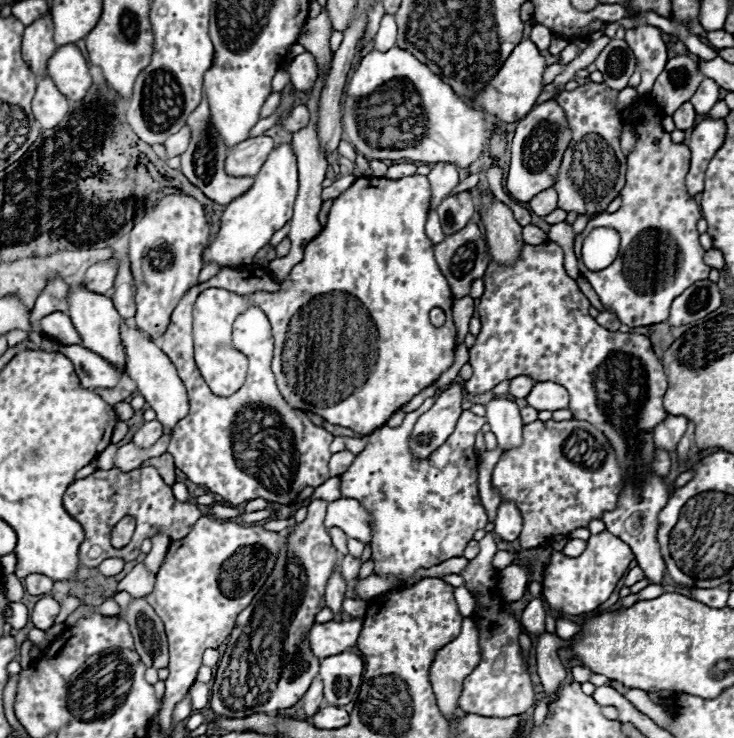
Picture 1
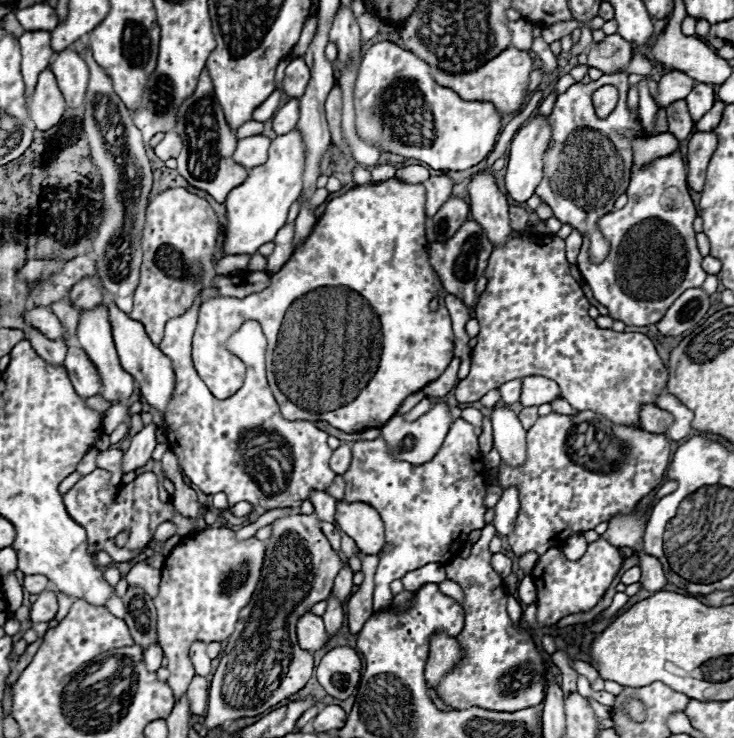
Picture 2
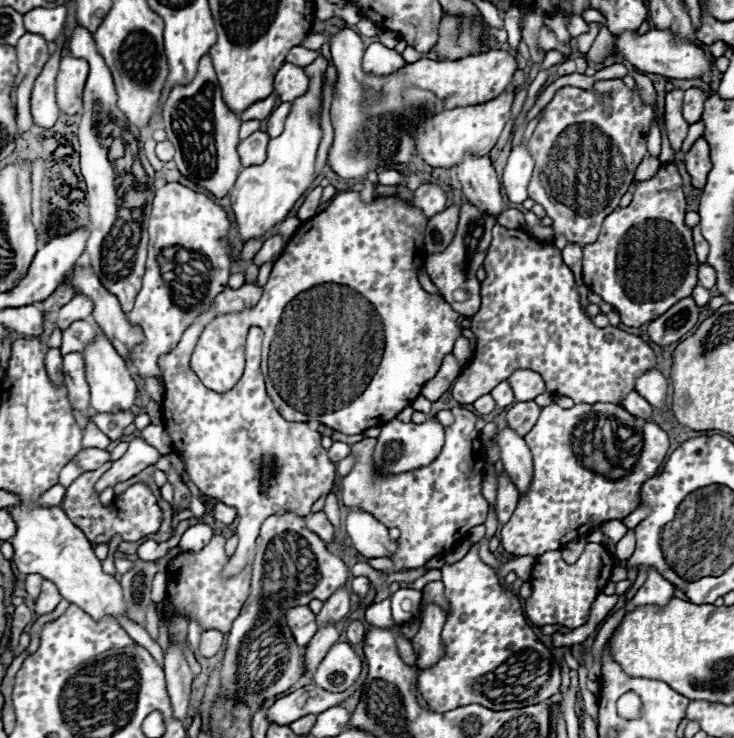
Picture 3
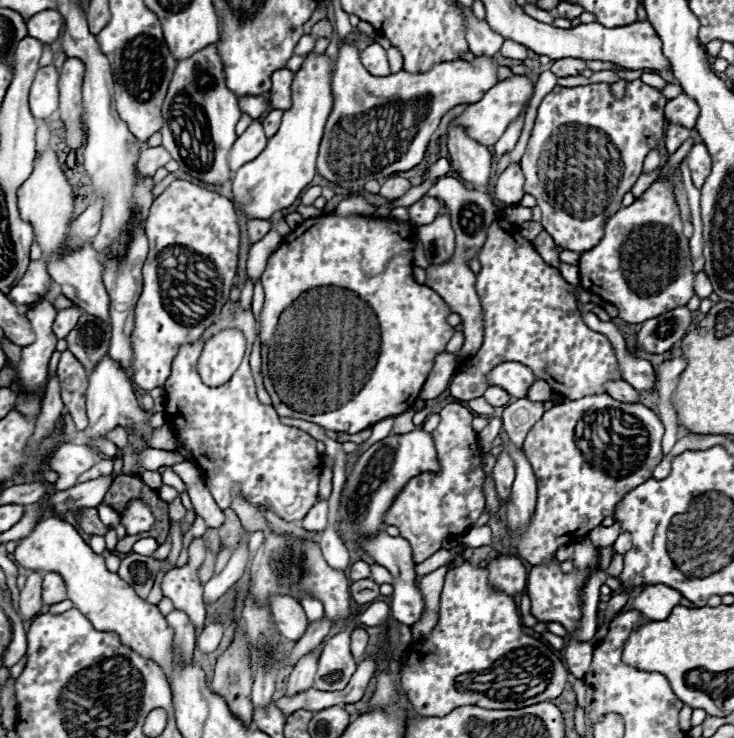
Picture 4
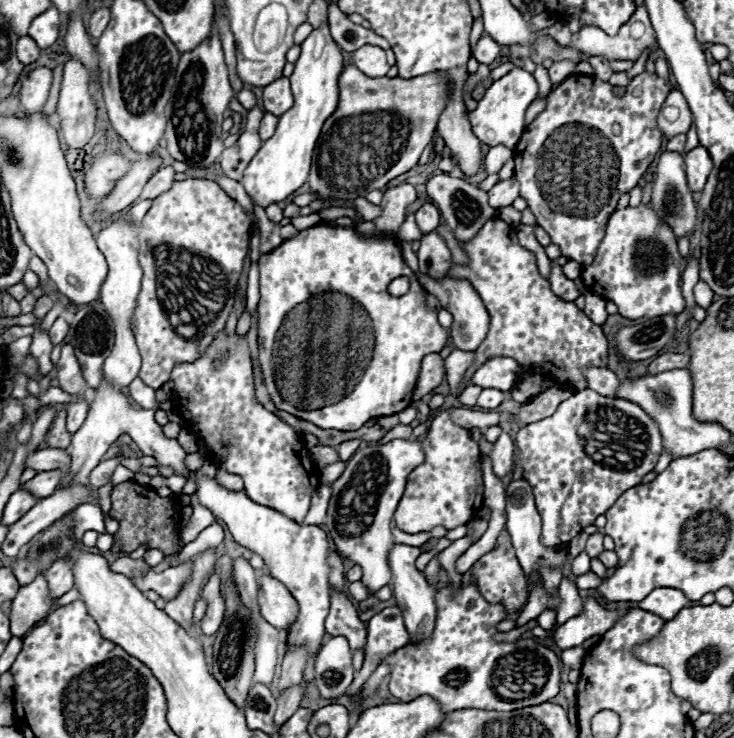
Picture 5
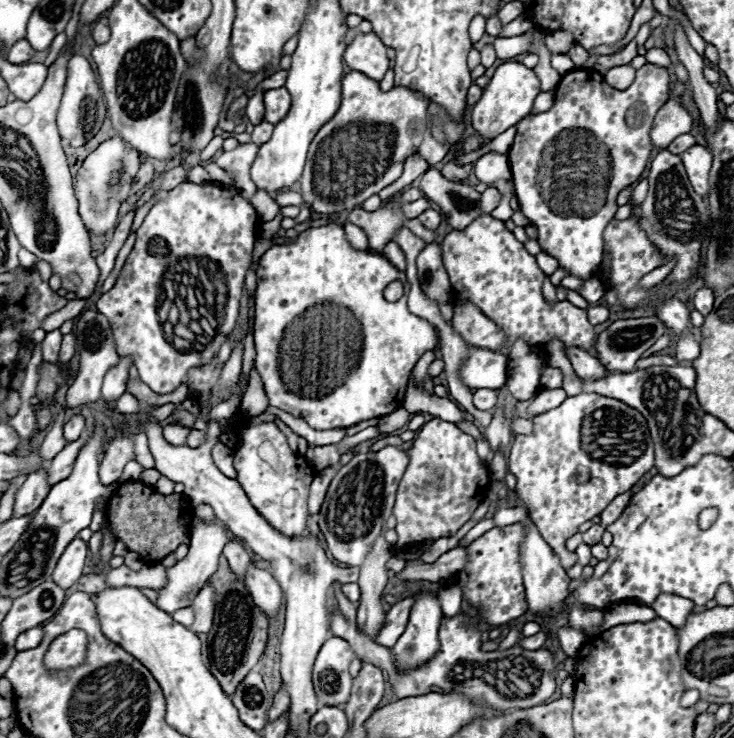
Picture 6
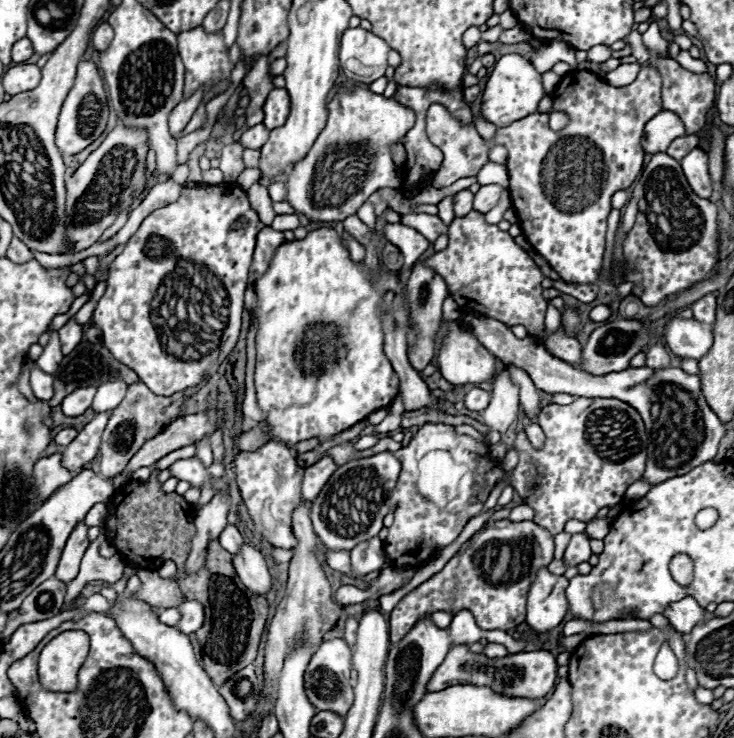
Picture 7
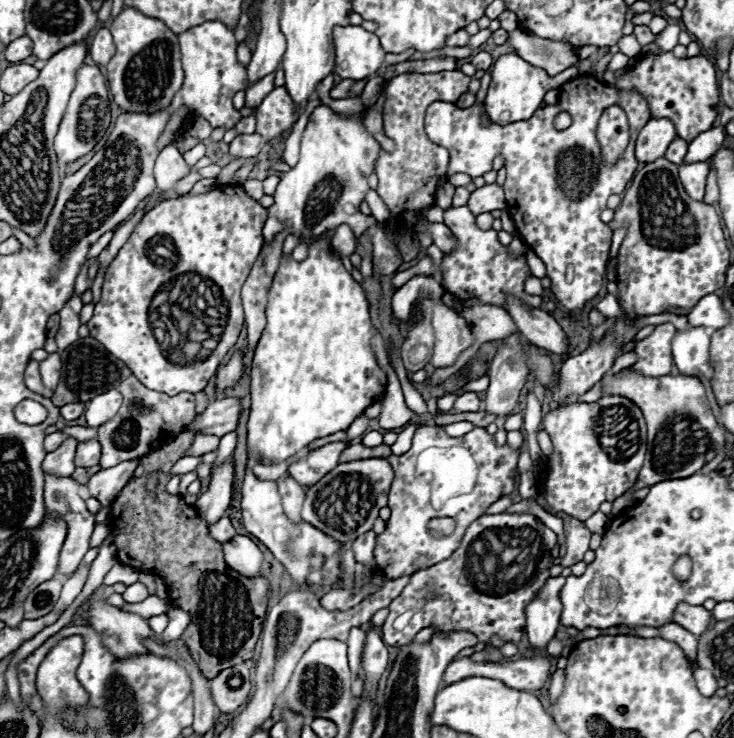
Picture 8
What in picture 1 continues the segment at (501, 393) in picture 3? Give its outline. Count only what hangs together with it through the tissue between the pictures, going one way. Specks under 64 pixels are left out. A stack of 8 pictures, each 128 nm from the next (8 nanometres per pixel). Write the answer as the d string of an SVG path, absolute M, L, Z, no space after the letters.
M516 376L510 380L510 394L514 398L526 398L530 394L530 390L534 388L536 380L530 376Z

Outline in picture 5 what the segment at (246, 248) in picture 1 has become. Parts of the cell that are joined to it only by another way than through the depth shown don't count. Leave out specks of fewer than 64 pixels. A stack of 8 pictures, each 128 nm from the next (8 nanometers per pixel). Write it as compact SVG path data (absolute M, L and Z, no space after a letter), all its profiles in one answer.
M328 24L314 28L312 34L302 42L302 54L290 76L294 106L280 116L276 134L262 144L240 180L260 208L284 202L290 194L308 182L312 152L316 148L322 124L334 114L338 106L338 76L344 68L342 60L342 50L330 38Z

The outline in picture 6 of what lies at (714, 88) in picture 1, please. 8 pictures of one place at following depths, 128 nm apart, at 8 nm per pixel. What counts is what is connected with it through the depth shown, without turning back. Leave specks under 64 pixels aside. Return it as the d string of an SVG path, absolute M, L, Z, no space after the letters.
M670 98L656 114L654 126L650 132L652 144L666 148L676 136L688 134L692 128L690 114L680 106L678 98Z

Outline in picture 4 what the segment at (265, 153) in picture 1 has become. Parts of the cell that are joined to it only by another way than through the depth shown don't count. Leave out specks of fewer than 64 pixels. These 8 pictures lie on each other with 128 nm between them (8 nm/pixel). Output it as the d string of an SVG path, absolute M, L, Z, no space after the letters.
M254 120L250 124L250 128L234 142L234 146L230 150L230 156L228 156L230 170L236 172L240 166L244 166L252 158L256 158L264 150L266 142L268 142L268 138L262 130L262 124L258 120Z

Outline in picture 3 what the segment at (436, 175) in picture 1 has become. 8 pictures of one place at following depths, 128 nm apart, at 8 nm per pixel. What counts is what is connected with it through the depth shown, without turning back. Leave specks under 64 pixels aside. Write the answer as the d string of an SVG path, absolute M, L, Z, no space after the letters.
M422 184L416 192L414 192L414 200L412 200L418 208L422 208L422 212L432 218L432 214L438 214L440 210L446 208L446 190L438 184Z

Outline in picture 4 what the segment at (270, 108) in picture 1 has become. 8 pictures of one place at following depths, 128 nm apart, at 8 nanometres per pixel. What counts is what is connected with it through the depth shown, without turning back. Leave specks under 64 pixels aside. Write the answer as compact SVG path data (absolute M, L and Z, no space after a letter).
M246 96L246 98L240 98L238 104L240 104L240 110L250 118L260 118L270 108L264 96Z

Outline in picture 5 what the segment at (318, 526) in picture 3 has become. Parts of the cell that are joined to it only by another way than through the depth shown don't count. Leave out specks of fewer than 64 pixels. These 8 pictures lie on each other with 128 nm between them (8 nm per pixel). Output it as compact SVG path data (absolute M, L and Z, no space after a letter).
M320 486L314 496L312 496L312 504L310 504L310 510L304 518L306 524L310 526L320 526L326 518L326 510L328 510L328 500L330 500L330 486Z

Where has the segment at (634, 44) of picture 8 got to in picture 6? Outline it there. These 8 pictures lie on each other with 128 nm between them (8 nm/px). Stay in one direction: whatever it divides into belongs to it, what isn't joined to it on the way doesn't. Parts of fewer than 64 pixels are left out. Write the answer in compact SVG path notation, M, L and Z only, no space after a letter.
M652 48L646 52L646 60L650 64L656 64L656 66L662 66L662 68L668 68L670 66L670 56L662 50L662 48Z

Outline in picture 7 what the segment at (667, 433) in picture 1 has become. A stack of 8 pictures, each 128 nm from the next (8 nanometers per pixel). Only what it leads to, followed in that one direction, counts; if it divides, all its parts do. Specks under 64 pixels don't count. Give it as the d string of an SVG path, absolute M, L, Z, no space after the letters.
M562 330L550 334L546 338L546 332L540 334L540 340L544 340L546 348L560 360L578 366L582 362L582 344L576 338L568 338L566 334L562 334Z

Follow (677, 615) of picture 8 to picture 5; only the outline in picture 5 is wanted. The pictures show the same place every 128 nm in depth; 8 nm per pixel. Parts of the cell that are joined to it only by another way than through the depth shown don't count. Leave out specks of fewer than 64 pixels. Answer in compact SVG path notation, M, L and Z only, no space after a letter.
M656 588L642 602L638 602L642 610L652 612L662 620L672 620L682 608L686 608L686 604L688 598L684 598L680 590L672 590L672 588Z

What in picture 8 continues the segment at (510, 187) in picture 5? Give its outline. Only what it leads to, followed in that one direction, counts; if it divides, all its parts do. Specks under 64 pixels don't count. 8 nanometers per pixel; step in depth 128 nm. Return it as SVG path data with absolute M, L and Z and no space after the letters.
M484 184L482 188L476 188L470 194L468 208L472 210L474 216L492 212L492 210L506 210L506 200L504 200L504 190L498 184Z

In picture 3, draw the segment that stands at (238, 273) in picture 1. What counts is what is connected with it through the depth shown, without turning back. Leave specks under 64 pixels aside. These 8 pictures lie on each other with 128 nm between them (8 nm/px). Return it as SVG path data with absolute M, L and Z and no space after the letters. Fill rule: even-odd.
M244 284L240 288L230 288L226 286L212 302L212 306L202 312L196 322L192 326L188 326L180 338L180 342L164 356L160 356L160 368L162 368L162 380L166 384L166 394L164 394L164 402L162 402L162 418L164 418L164 426L168 430L168 434L172 436L174 442L174 450L184 458L184 472L190 476L190 480L200 488L202 494L210 496L210 498L220 498L220 502L228 504L228 506L236 506L238 514L240 514L240 524L236 528L236 534L240 536L238 548L234 552L234 556L230 558L228 566L224 568L226 576L238 574L246 564L248 558L254 554L254 546L256 538L260 534L260 526L262 522L272 516L272 514L284 514L284 512L294 512L300 516L310 514L312 504L324 496L330 494L332 486L334 486L334 478L336 478L336 466L328 460L328 452L322 448L320 440L322 436L312 430L306 422L288 422L284 420L278 410L274 408L274 402L270 400L270 396L266 394L266 386L264 386L264 376L262 376L261 362L261 346L263 339L263 331L258 326L249 328L244 350L246 350L246 370L242 380L228 392L224 394L216 394L212 390L208 390L198 376L192 372L190 368L190 356L194 352L194 346L204 330L204 326L216 316L216 314L224 314L224 312L234 312L234 310L244 310L248 306L254 306L262 296L262 286L254 284ZM236 394L244 394L244 402L236 402Z

